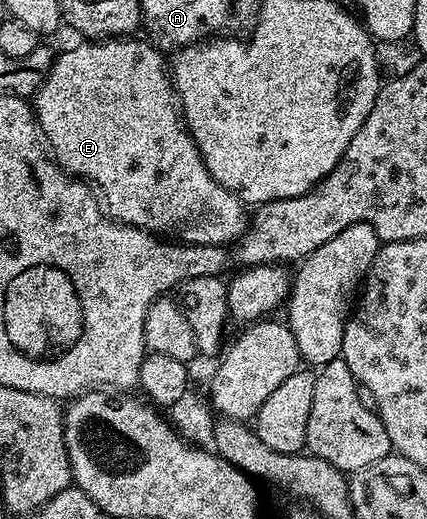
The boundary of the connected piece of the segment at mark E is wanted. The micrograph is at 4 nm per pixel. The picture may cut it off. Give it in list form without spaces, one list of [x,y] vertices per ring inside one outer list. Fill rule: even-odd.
[[[138,36],[82,40],[79,41],[79,46],[74,46],[71,50],[64,51],[63,54],[59,53],[54,59],[54,66],[48,72],[48,76],[42,81],[42,87],[38,89],[37,94],[32,99],[32,109],[41,137],[45,139],[48,146],[48,141],[50,141],[51,147],[49,146],[49,149],[52,151],[53,161],[57,162],[67,174],[93,184],[100,191],[100,194],[100,189],[102,189],[103,195],[101,194],[101,197],[104,199],[105,209],[115,221],[141,230],[148,230],[166,240],[179,238],[180,241],[191,242],[194,246],[222,246],[225,242],[233,244],[246,231],[248,225],[247,203],[239,200],[232,192],[225,190],[208,172],[206,161],[203,160],[202,153],[199,152],[198,146],[194,142],[194,137],[186,129],[185,121],[180,113],[180,107],[176,101],[176,91],[172,85],[171,75],[168,73],[167,59],[162,59],[161,52],[163,53],[163,51],[157,45],[151,44],[149,41],[146,42],[141,42]]]

